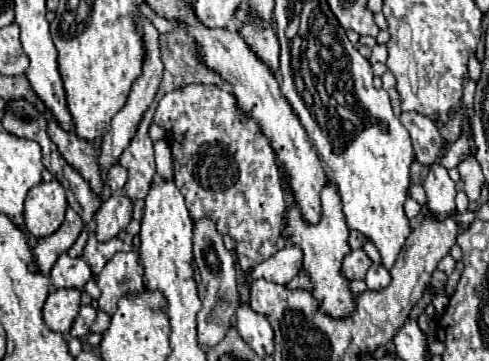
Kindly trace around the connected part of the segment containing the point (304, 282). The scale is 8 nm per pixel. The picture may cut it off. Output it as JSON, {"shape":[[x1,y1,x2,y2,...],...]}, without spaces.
{"shape":[[300,272,295,278,293,278,293,280,291,280,291,282,286,284,286,286,291,290,300,288,311,291,313,288,313,284,309,277,306,276,303,272]]}

